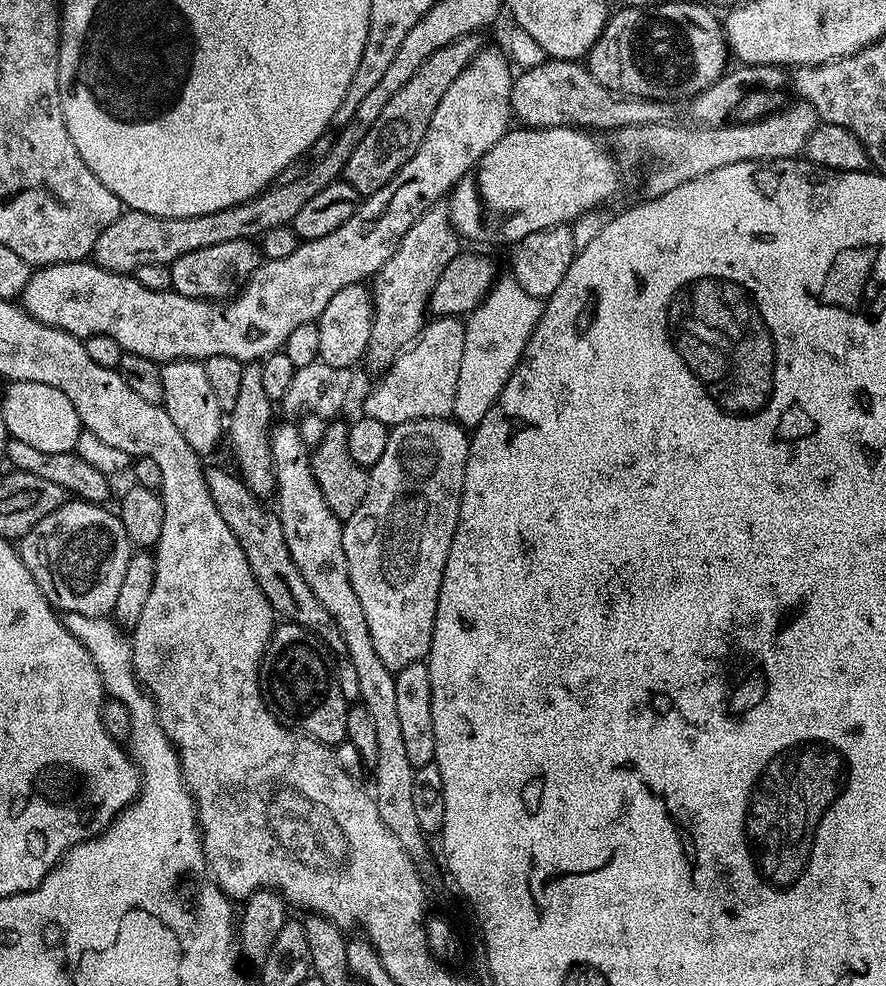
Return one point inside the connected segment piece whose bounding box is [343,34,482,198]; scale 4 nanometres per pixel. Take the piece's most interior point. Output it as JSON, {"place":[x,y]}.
{"place":[391,142]}

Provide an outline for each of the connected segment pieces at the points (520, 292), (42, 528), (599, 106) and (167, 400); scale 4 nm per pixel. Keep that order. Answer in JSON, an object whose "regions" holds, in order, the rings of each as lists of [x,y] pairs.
{"regions":[[[[511,274],[501,275],[486,298],[467,317],[462,366],[459,367],[457,390],[451,415],[465,429],[475,429],[486,418],[486,410],[498,402],[502,386],[518,366],[528,345],[530,334],[544,312],[545,301],[525,292]]],[[[69,499],[54,514],[46,514],[38,526],[31,528],[18,544],[20,557],[26,562],[34,582],[42,594],[52,603],[52,607],[61,613],[73,612],[85,618],[108,616],[118,602],[118,590],[122,587],[122,578],[126,575],[126,562],[130,562],[134,545],[128,539],[119,515],[115,511],[107,512],[107,507],[88,504],[84,500]]],[[[545,58],[538,66],[523,69],[523,71],[521,71],[512,82],[512,111],[515,119],[519,121],[521,125],[530,128],[582,128],[585,130],[612,128],[611,130],[619,130],[622,128],[637,128],[638,126],[646,126],[647,124],[667,124],[677,119],[676,108],[677,105],[675,103],[667,100],[651,100],[650,98],[635,96],[634,94],[622,94],[618,90],[610,90],[606,86],[602,86],[602,82],[598,82],[598,78],[594,78],[594,74],[590,74],[590,70],[583,63],[574,60],[554,60],[551,58]]],[[[170,360],[160,364],[162,374],[162,394],[164,395],[162,406],[166,414],[170,414],[170,419],[174,421],[174,426],[182,430],[182,438],[190,442],[193,450],[201,454],[212,452],[216,448],[216,443],[222,440],[226,432],[226,412],[218,406],[218,397],[214,395],[210,381],[206,378],[206,370],[199,360]]]]}

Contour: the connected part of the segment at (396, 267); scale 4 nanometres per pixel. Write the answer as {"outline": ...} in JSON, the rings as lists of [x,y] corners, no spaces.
{"outline":[[[447,203],[435,204],[433,208],[426,210],[426,214],[422,218],[418,218],[418,222],[414,222],[414,226],[410,226],[410,230],[406,230],[400,248],[390,258],[390,262],[386,262],[376,273],[374,283],[370,288],[372,293],[372,333],[368,343],[367,359],[373,360],[379,367],[378,369],[386,369],[392,360],[412,344],[421,333],[421,329],[426,324],[428,299],[434,290],[434,282],[438,282],[438,278],[442,278],[442,270],[446,270],[446,266],[450,266],[452,259],[459,256],[461,251],[462,237],[452,224]]]}

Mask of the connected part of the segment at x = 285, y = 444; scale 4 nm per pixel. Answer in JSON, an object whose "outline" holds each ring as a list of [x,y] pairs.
{"outline":[[[273,423],[270,433],[270,454],[276,475],[274,508],[282,522],[282,534],[286,534],[286,546],[290,546],[294,566],[302,570],[302,578],[306,578],[310,590],[314,590],[314,598],[318,598],[318,602],[326,606],[334,622],[338,622],[338,630],[342,630],[346,658],[358,673],[359,703],[364,704],[374,718],[378,738],[374,799],[378,814],[382,822],[386,822],[390,834],[394,834],[394,838],[402,842],[412,859],[423,862],[428,856],[428,844],[424,841],[427,840],[426,834],[418,826],[414,810],[416,769],[410,766],[410,758],[406,755],[406,745],[402,739],[394,686],[396,673],[389,670],[386,662],[378,658],[378,650],[374,650],[374,638],[370,638],[370,626],[366,626],[362,602],[358,602],[358,594],[354,594],[354,586],[350,582],[346,550],[342,546],[343,523],[336,517],[334,510],[326,506],[326,498],[322,498],[322,490],[318,490],[318,482],[314,482],[310,447],[302,440],[298,423],[288,423],[291,424]]]}

